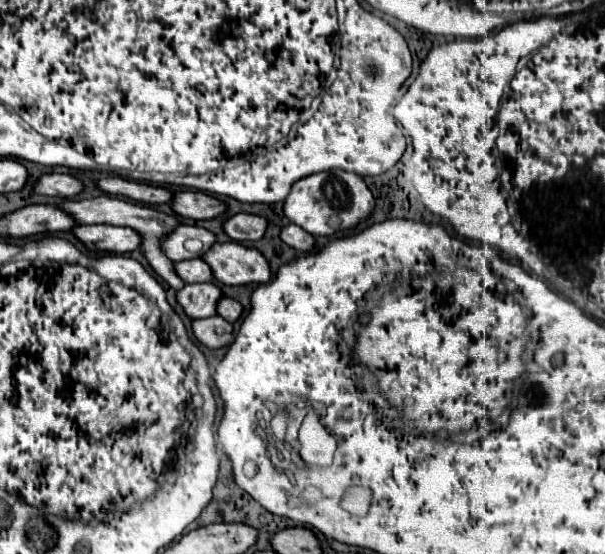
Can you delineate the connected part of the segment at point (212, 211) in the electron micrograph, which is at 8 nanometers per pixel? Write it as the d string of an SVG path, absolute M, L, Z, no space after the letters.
M179 191L173 199L173 211L179 217L215 219L221 217L227 211L227 207L223 201L203 191Z

